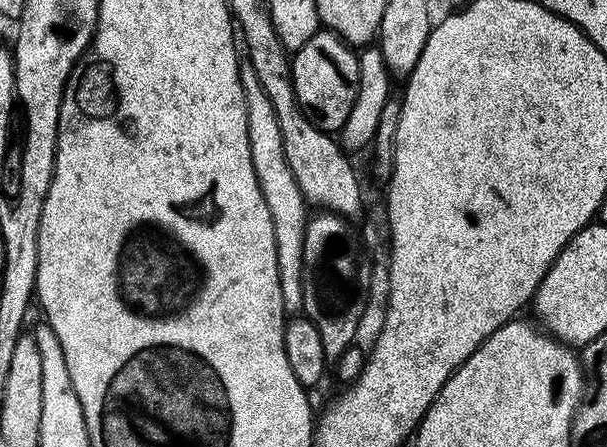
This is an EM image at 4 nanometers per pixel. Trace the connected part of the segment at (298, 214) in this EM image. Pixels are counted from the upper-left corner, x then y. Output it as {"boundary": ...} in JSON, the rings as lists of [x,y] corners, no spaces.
{"boundary":[[[273,139],[273,141],[250,140],[249,154],[252,157],[252,167],[256,173],[257,184],[271,213],[284,311],[286,316],[297,317],[304,312],[305,237],[309,218],[305,199],[294,181],[294,176],[291,175],[290,168],[287,167],[286,157],[283,155],[283,147],[279,139]]]}

